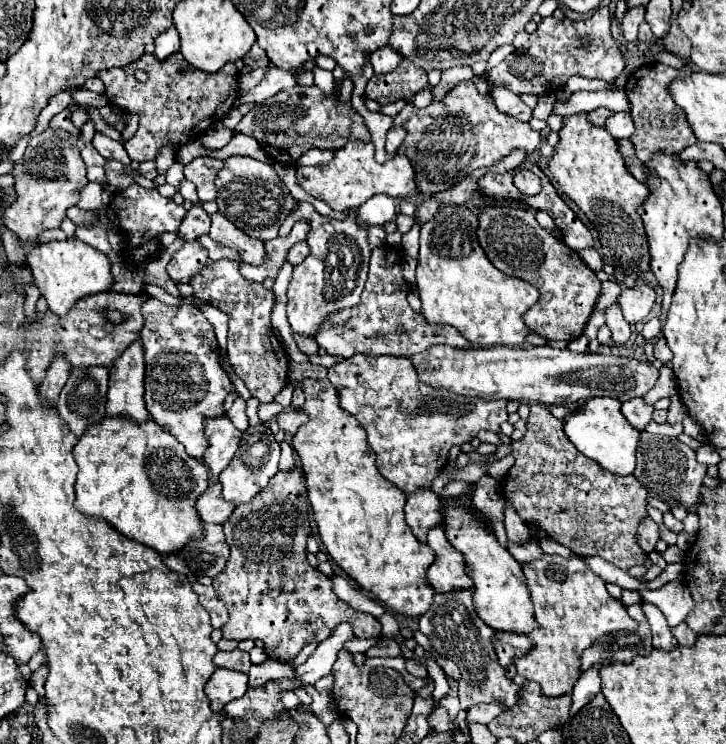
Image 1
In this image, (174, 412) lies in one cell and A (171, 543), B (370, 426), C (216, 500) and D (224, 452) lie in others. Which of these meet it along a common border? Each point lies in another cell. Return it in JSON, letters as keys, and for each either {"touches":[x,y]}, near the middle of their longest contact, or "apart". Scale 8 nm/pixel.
{"A":{"touches":[175,437]},"B":"apart","C":"apart","D":{"touches":[205,434]}}

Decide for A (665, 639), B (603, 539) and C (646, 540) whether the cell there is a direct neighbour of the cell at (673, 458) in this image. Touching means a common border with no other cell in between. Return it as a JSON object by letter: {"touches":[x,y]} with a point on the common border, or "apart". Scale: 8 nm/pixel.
{"A":"apart","B":{"touches":[641,484]},"C":"apart"}

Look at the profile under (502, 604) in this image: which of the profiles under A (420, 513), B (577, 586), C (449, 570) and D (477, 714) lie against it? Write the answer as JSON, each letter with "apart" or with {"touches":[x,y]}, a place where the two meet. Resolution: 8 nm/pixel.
{"A":{"touches":[442,514]},"B":{"touches":[530,600]},"C":{"touches":[461,555]},"D":"apart"}

